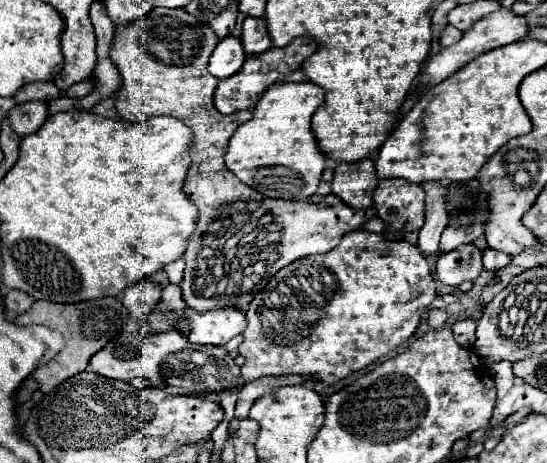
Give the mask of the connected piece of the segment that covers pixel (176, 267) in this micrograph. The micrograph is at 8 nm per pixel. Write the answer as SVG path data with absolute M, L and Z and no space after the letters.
M183 257L177 259L177 261L173 261L173 263L169 263L169 265L165 267L165 271L167 271L167 275L169 275L169 281L175 283L175 285L181 285L183 269L185 269L185 259L183 259Z

